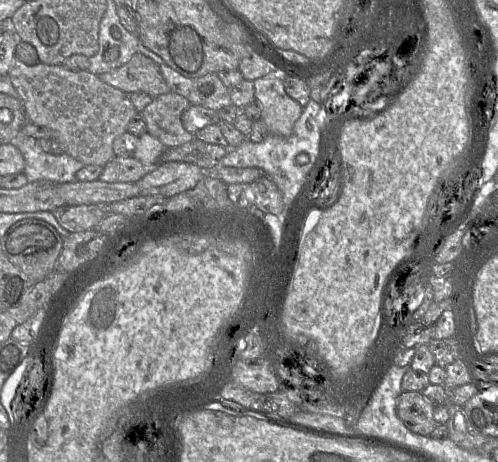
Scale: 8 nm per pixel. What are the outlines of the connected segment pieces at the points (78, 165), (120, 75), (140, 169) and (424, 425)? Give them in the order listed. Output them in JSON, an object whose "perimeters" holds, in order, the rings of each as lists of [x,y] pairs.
{"perimeters":[[[[22,129],[12,144],[17,146],[24,157],[23,173],[28,183],[40,180],[59,184],[73,182],[77,172],[86,166],[65,152],[60,155],[46,153],[39,146],[38,140],[25,135]]],[[[135,53],[124,65],[99,77],[125,93],[143,92],[154,98],[171,91],[160,66],[142,53]]],[[[114,156],[104,166],[99,180],[109,183],[136,183],[155,169],[157,169],[157,164],[145,164],[133,157]]],[[[403,391],[398,397],[397,414],[414,433],[429,436],[436,426],[434,405],[421,391]]]]}

